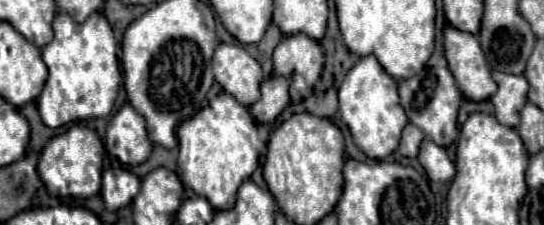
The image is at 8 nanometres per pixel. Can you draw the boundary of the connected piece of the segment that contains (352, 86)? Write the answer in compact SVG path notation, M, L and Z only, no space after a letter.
M375 56L361 58L345 76L339 88L339 112L343 122L349 126L355 146L367 156L375 160L383 160L401 140L401 130L407 124L405 110L399 104L397 82L381 68Z

